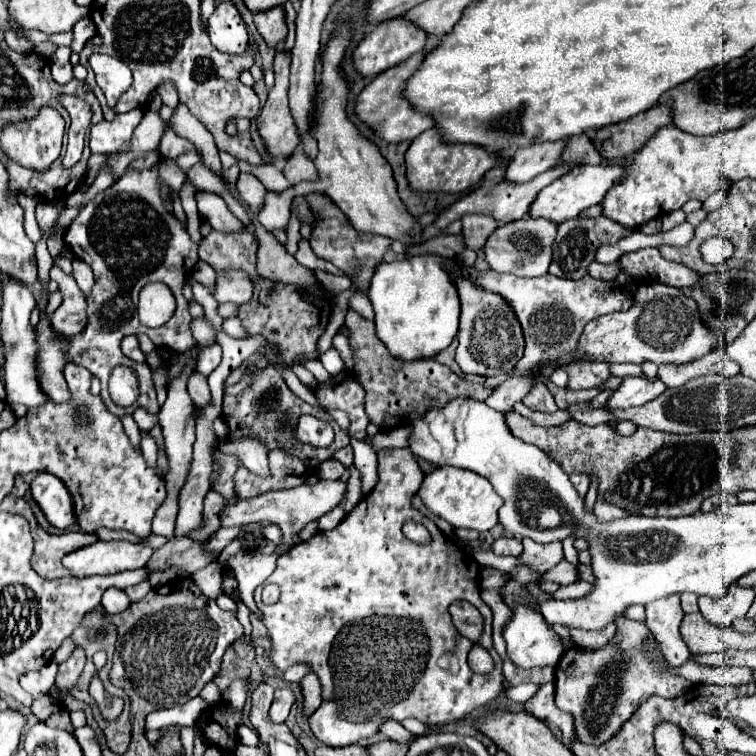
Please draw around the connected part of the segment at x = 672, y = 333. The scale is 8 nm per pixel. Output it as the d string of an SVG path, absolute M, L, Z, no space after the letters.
M640 284L634 294L634 306L626 312L612 312L598 320L592 320L584 328L584 334L580 338L580 352L590 356L592 360L606 360L606 362L632 362L642 364L644 360L650 360L654 364L686 364L692 362L716 348L716 340L720 334L714 334L712 330L704 330L704 324L700 322L700 316L696 314L696 304L690 298L684 298L678 288L666 286L666 284Z

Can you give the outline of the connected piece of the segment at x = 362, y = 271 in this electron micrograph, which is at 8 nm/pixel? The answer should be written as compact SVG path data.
M310 192L304 196L304 200L308 202L308 206L314 214L310 248L318 254L318 258L332 262L336 268L344 270L350 278L356 276L358 290L366 290L366 286L370 284L370 278L374 274L374 268L382 260L384 252L390 248L392 238L376 236L376 234L358 234L356 230L352 230L352 226L348 226L348 220L344 218L344 214L338 210L338 206L326 194Z

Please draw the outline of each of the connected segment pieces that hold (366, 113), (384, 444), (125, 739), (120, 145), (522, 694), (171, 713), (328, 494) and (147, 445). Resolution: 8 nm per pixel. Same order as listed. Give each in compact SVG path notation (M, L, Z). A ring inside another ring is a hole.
M422 50L422 52L416 52L412 58L408 58L406 62L394 66L394 68L388 68L386 72L378 74L366 88L364 92L358 96L358 102L356 102L356 114L366 122L370 124L382 138L386 138L388 142L402 142L402 140L414 140L418 134L422 134L424 130L432 128L432 118L428 114L422 114L410 100L404 98L404 88L410 80L410 76L420 68L420 64L424 62L426 54L430 50Z
M404 426L404 428L394 428L390 430L388 434L382 434L378 432L374 438L372 438L372 446L376 450L382 450L382 448L404 448L408 444L408 434L410 434L410 428Z
M124 696L126 700L126 706L124 706L124 712L122 716L114 722L114 724L108 724L100 718L100 728L104 730L104 736L106 736L106 744L112 752L116 754L124 754L130 746L130 720L128 720L128 698Z
M130 110L126 114L116 114L112 122L100 122L90 130L90 150L92 154L108 152L130 152L130 138L134 126L144 118L144 110Z
M526 682L526 684L518 684L518 686L506 688L506 696L508 696L508 700L512 700L516 704L524 704L528 698L532 698L532 694L536 694L536 690L538 690L536 684Z
M200 696L188 700L184 706L174 706L174 708L166 708L166 710L158 710L158 712L150 712L146 718L146 728L154 730L154 728L162 728L168 724L178 724L178 726L194 726L198 722L198 718L204 714L204 710L208 708L208 702L202 700Z
M320 480L316 486L298 486L298 488L290 488L290 490L272 490L272 492L264 492L256 498L244 498L244 500L236 500L232 504L228 504L220 514L220 526L244 526L246 522L274 522L280 526L284 540L282 544L277 545L276 554L284 552L284 548L288 548L292 542L292 534L302 530L310 520L316 520L320 516L324 516L326 512L330 512L332 508L338 506L338 502L342 500L346 492L346 482L340 480Z
M144 432L142 434L142 440L140 440L140 448L144 452L144 458L150 466L156 466L156 442L154 438L150 436L150 432Z

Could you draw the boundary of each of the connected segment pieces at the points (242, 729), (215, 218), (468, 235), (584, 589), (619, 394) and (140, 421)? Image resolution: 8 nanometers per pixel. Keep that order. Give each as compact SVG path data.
M241 725L238 729L239 743L247 746L258 746L259 736L257 732L247 725Z
M200 192L196 194L196 200L202 220L210 222L214 230L242 230L242 222L232 216L232 212L226 208L224 200L218 194Z
M466 214L462 218L462 234L466 240L466 246L476 250L482 248L488 240L488 236L498 228L498 220L490 218L486 214Z
M574 582L574 584L569 584L567 586L561 586L560 589L549 594L550 597L554 599L577 599L582 598L588 594L588 590L592 590L592 586L588 582Z
M630 376L630 378L624 378L620 388L610 396L608 406L612 406L612 408L642 406L642 404L650 402L652 398L660 396L664 390L666 390L666 384L658 376L656 378Z
M136 408L134 420L140 426L140 430L148 430L148 428L154 428L158 424L158 416L152 414L152 412L148 412L146 408Z

